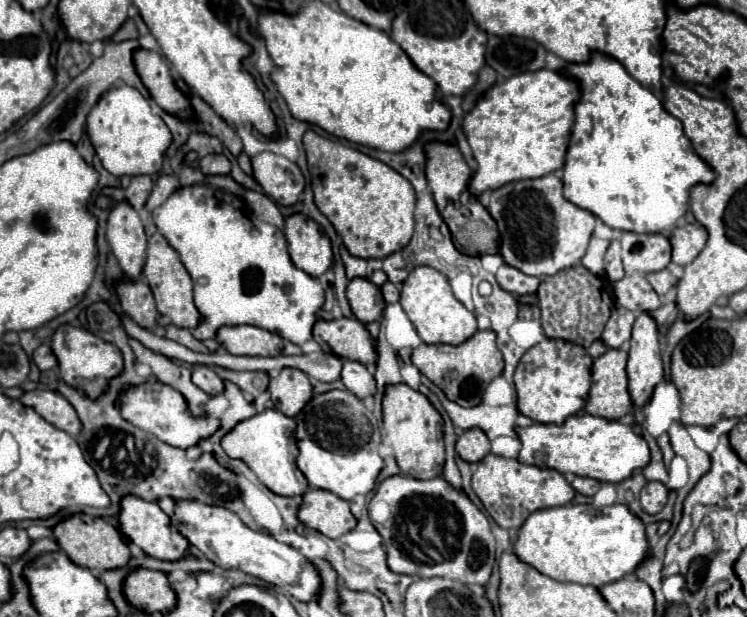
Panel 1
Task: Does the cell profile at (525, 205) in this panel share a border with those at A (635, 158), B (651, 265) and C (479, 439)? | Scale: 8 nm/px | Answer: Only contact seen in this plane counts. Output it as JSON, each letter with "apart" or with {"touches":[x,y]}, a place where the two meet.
{"A":{"touches":[574,203]},"B":"apart","C":"apart"}

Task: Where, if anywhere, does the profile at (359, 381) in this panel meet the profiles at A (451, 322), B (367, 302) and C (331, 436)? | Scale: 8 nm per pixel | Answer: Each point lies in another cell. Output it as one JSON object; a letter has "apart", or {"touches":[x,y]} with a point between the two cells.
{"A":"apart","B":"apart","C":{"touches":[351,392]}}

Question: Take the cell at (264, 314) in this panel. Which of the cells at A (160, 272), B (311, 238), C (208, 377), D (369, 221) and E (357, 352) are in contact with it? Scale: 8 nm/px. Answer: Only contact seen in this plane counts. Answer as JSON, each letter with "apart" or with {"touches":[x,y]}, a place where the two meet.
{"A":{"touches":[187,273]},"B":{"touches":[292,261]},"C":"apart","D":"apart","E":{"touches":[313,328]}}

